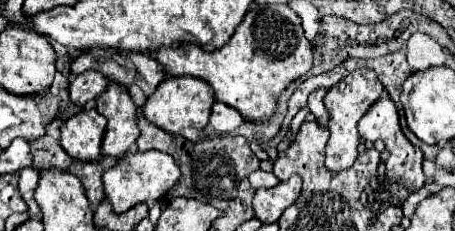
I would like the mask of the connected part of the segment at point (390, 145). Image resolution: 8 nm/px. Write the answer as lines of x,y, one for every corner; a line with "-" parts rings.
388,96
374,102
372,108
366,112
366,116
362,116
362,120
358,122
358,132
362,140
382,140
386,150
390,152
390,158
386,162
386,180
378,188
374,188
374,202
380,202
380,204
390,202
390,206
402,206
402,202
412,192
422,188
426,178
422,174
422,150
414,148
402,134
394,102

